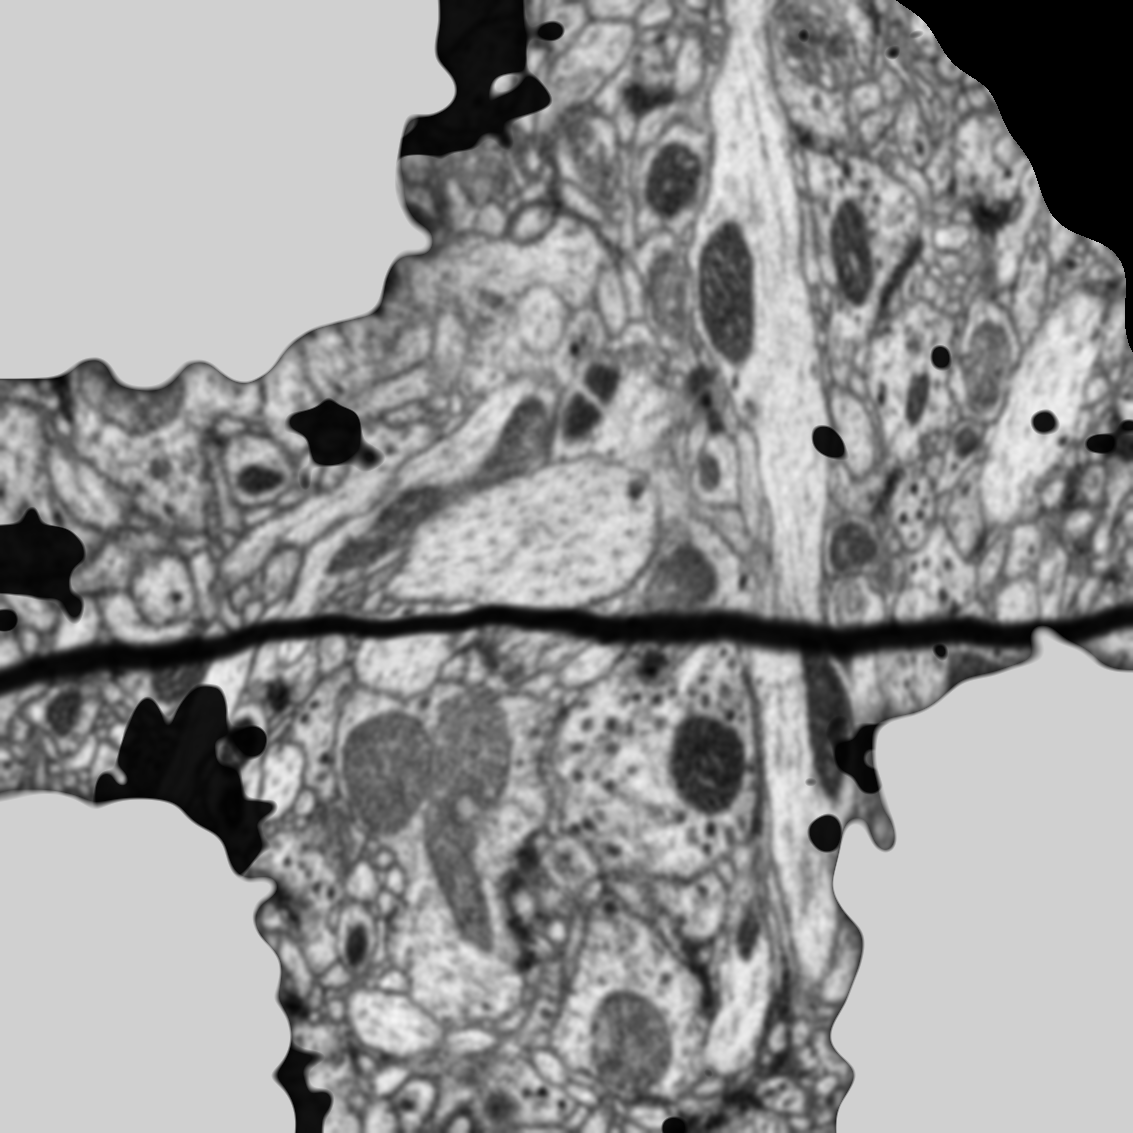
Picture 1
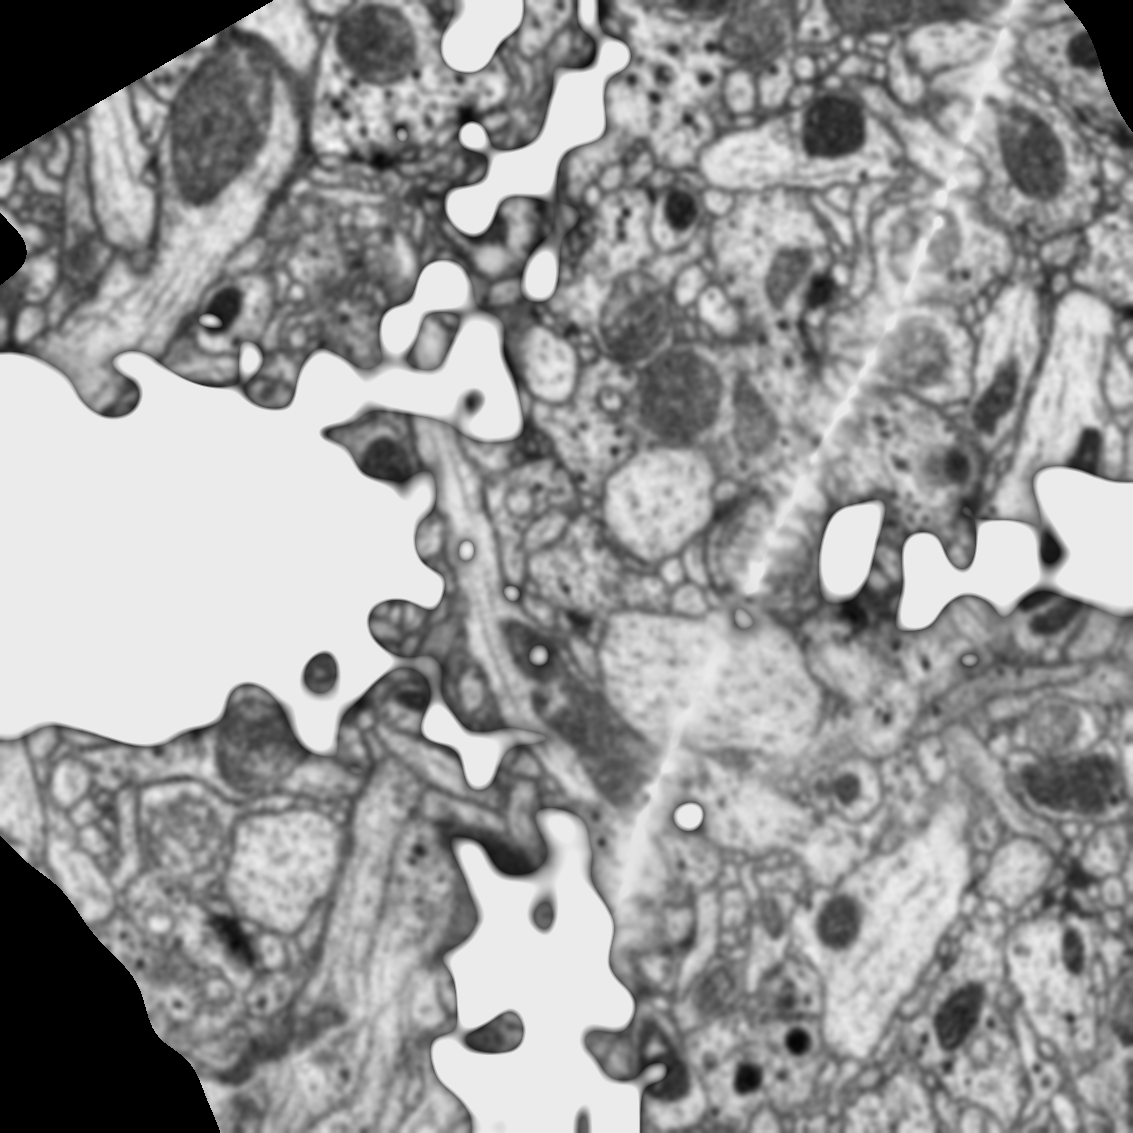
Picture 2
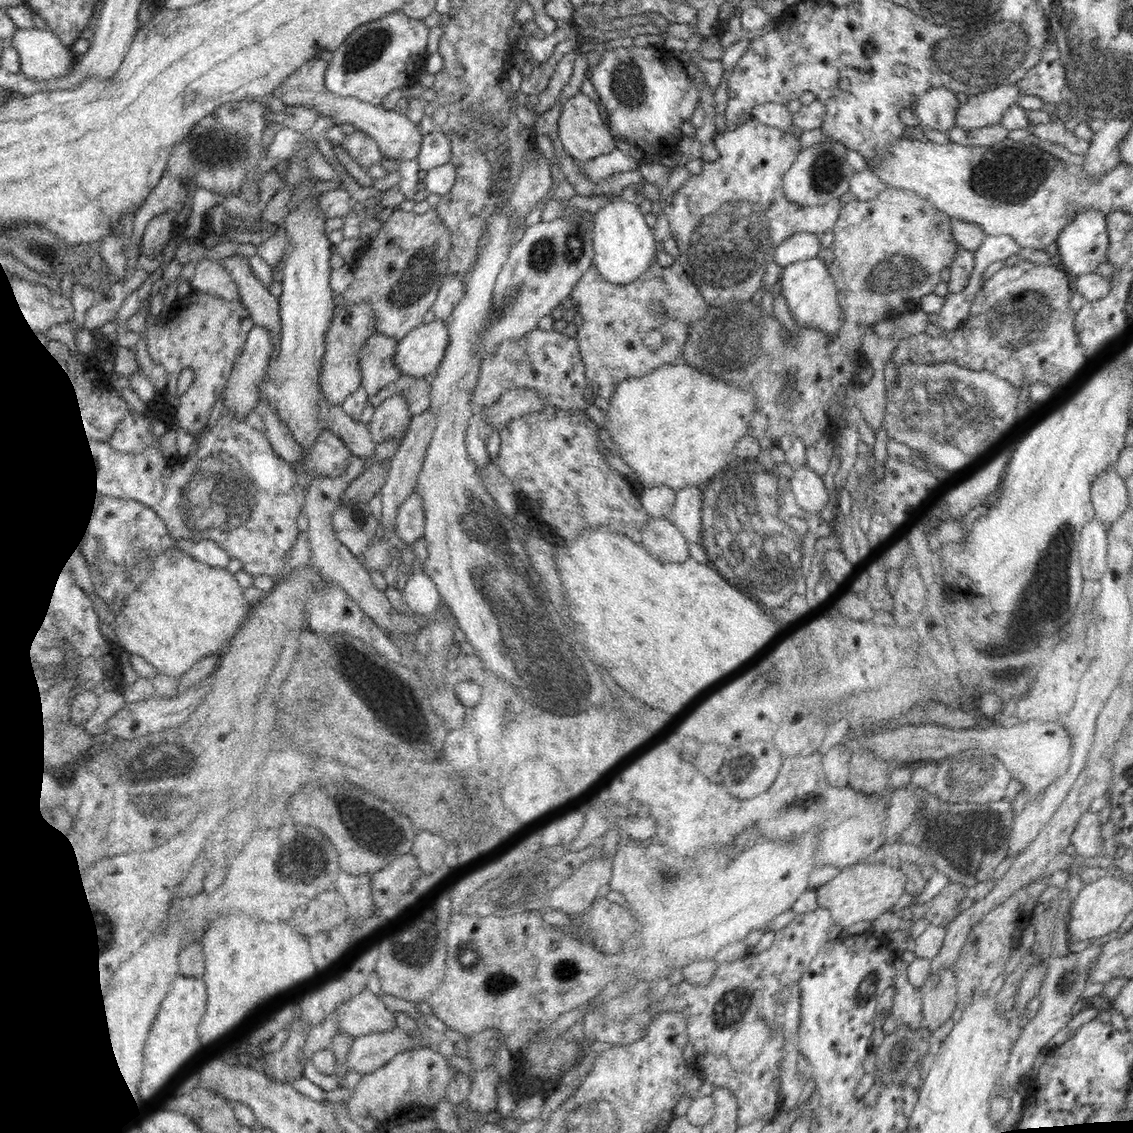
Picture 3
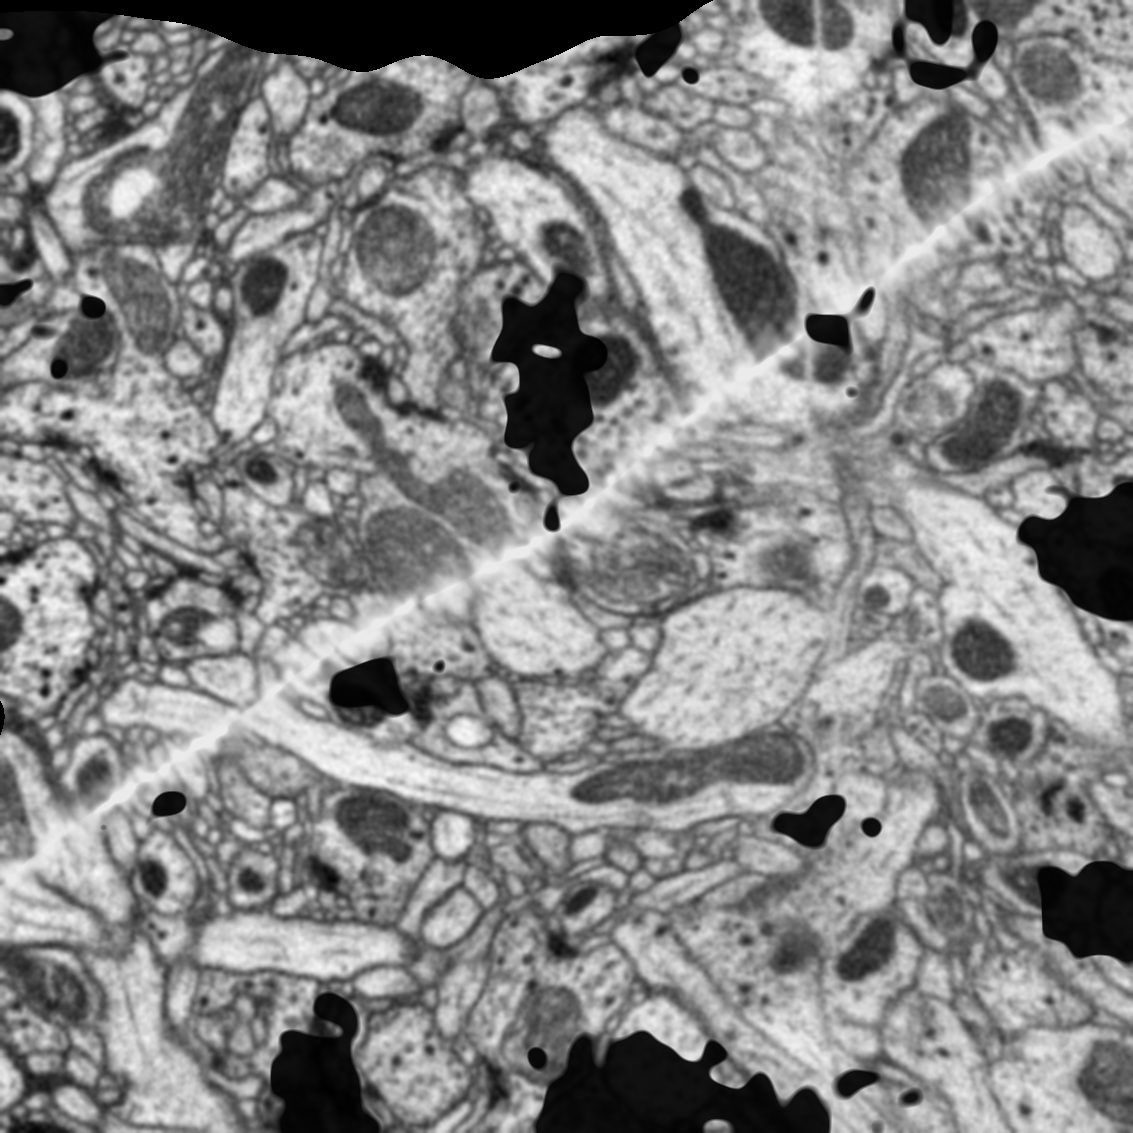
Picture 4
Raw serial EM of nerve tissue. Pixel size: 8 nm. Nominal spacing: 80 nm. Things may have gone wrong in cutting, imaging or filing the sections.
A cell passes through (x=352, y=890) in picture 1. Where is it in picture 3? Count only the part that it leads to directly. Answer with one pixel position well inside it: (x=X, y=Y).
(x=798, y=247)

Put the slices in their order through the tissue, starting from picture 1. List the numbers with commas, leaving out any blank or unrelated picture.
1, 4, 2, 3

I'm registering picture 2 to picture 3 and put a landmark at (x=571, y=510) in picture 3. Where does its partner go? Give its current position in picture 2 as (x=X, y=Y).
(x=605, y=608)

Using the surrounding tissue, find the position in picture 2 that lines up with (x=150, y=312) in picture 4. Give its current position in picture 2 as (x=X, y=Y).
(x=760, y=24)

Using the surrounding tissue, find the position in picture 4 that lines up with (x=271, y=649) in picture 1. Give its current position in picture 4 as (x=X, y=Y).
(x=447, y=746)

